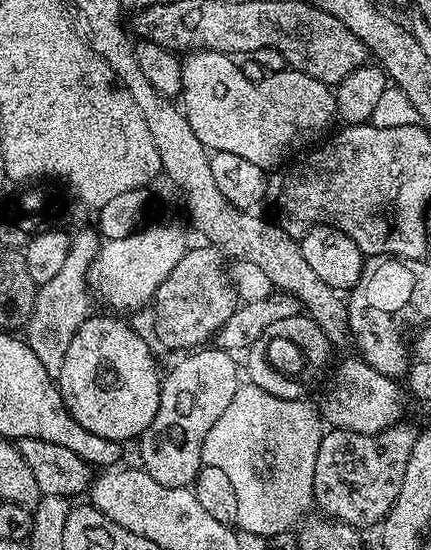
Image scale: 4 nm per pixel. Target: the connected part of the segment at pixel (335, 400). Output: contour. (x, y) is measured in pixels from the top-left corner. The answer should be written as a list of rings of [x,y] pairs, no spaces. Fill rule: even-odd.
[[[353,357],[340,363],[321,385],[323,388],[316,398],[316,405],[323,421],[335,429],[356,431],[358,434],[378,434],[397,425],[404,412],[403,387],[390,375],[380,373],[359,357]]]

